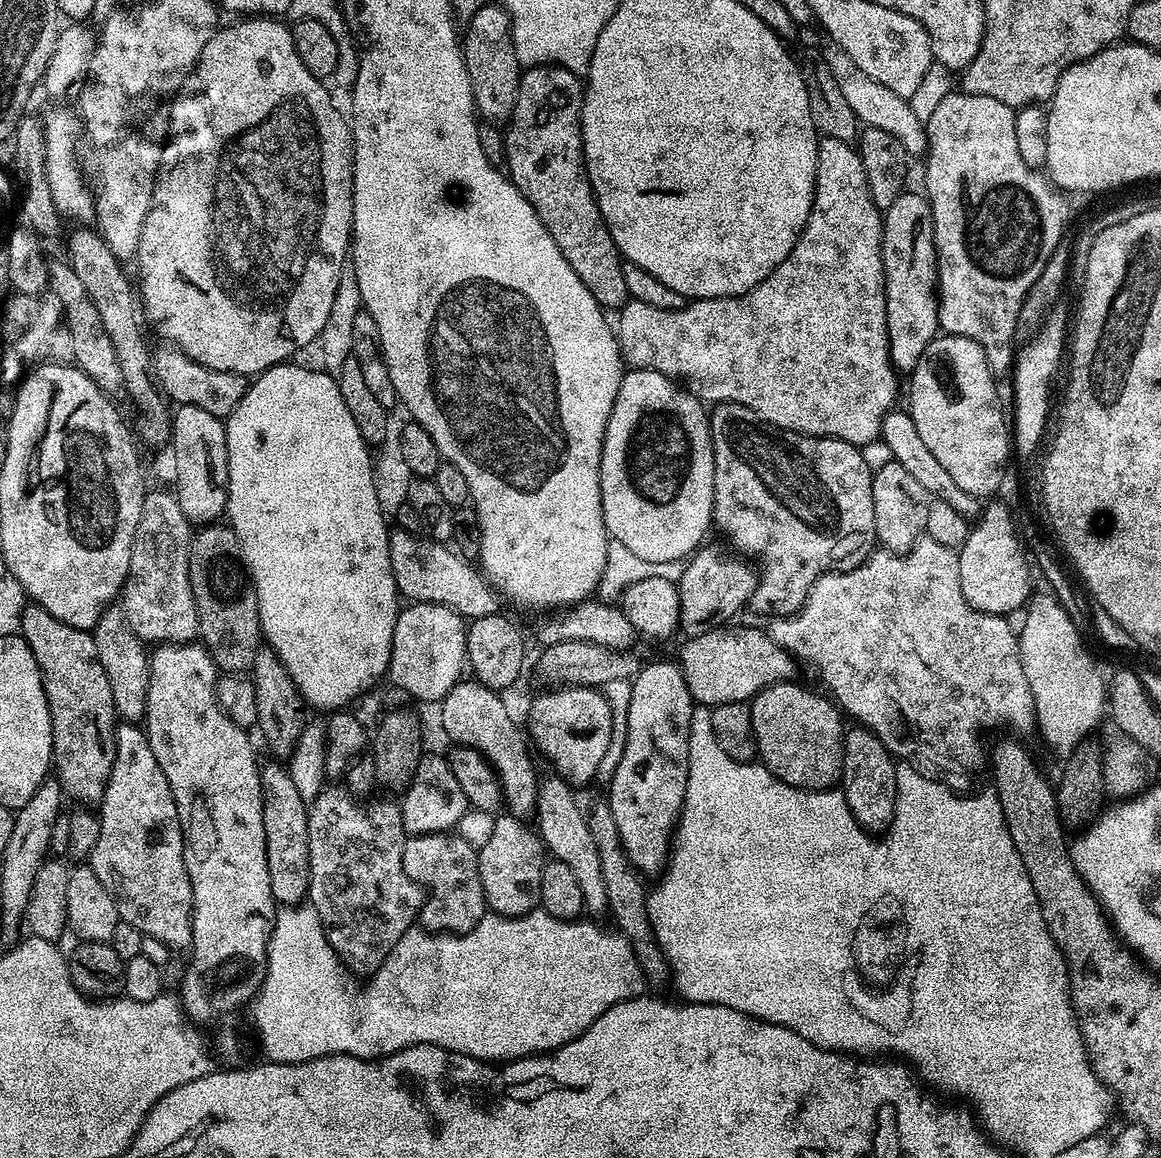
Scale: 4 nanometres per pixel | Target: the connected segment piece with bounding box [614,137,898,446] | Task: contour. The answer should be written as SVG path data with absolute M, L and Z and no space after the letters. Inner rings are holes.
M823 137L816 146L816 193L812 199L812 209L810 210L810 218L807 226L804 228L803 234L798 238L798 242L794 246L794 250L790 250L790 254L786 259L772 271L771 274L765 278L758 286L754 286L746 294L741 296L719 296L717 300L692 300L685 303L684 307L679 308L677 312L674 310L658 310L654 306L646 306L646 302L638 302L634 299L629 299L628 303L623 308L619 309L618 316L620 321L614 324L614 335L617 344L620 345L620 354L625 365L632 368L649 368L658 374L667 376L677 382L683 387L687 388L693 396L699 398L701 401L709 402L723 402L726 404L741 404L750 410L754 410L757 417L761 421L776 425L777 428L786 428L789 432L802 432L805 436L830 436L833 440L844 440L848 444L855 444L863 446L869 444L871 440L877 439L880 435L880 427L886 418L888 412L893 411L896 400L896 379L898 373L896 367L892 365L890 358L890 346L888 345L888 327L886 326L886 294L884 293L884 259L882 258L882 234L884 233L884 222L882 219L881 209L876 207L874 198L870 194L870 186L866 178L866 170L862 166L862 158L859 151L851 143L846 141L839 141L838 138Z

